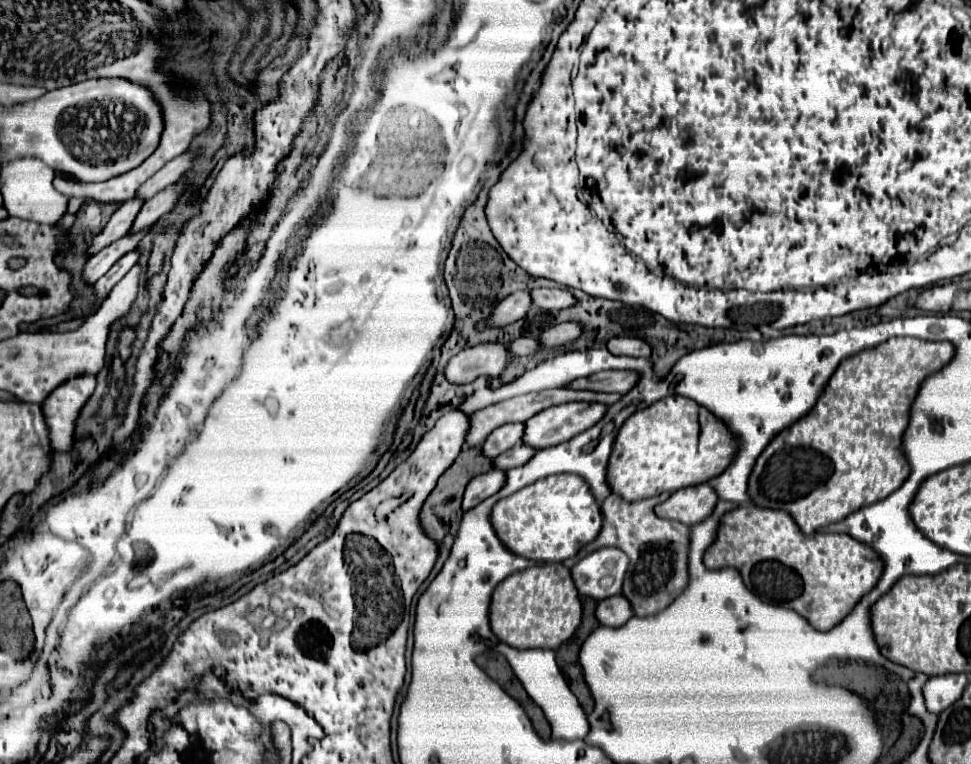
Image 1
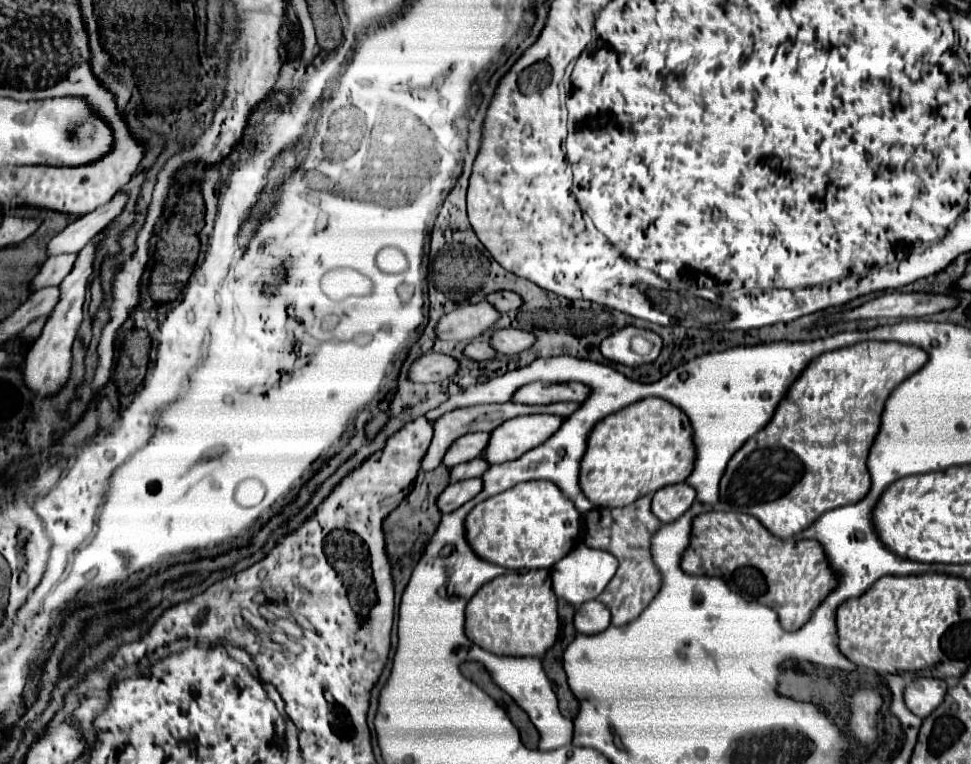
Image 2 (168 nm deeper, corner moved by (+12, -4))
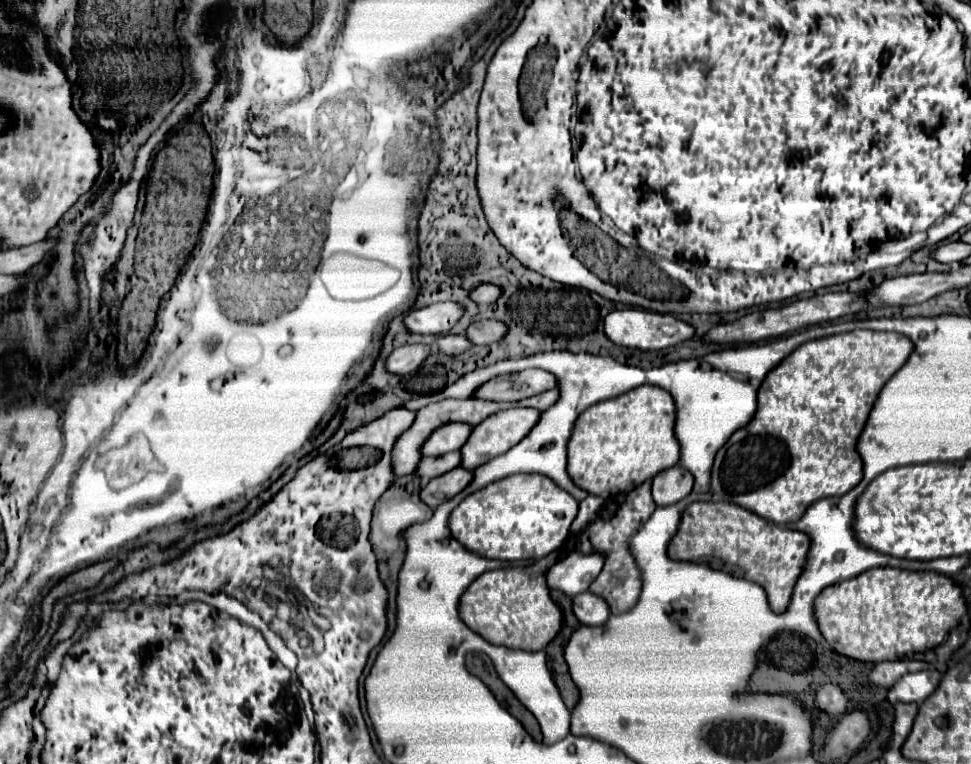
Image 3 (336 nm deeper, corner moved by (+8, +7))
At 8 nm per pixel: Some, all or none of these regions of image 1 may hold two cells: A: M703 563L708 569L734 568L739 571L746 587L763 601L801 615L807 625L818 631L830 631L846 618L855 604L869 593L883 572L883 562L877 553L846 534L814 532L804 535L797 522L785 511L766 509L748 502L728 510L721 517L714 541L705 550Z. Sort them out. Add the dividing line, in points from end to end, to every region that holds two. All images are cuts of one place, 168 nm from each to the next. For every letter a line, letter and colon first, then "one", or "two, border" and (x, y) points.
A: one

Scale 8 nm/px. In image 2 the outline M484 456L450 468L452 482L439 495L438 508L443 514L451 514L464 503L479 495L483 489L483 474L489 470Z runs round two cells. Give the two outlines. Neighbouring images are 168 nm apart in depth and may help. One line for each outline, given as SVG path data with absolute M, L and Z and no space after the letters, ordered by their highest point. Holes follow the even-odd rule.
M481 456L467 463L460 463L450 468L452 482L464 481L471 478L483 478L483 474L489 470L490 463L487 463L484 456Z
M482 478L465 479L454 481L446 487L442 495L439 495L438 508L443 514L451 514L464 503L471 502L471 499L479 495L483 489Z

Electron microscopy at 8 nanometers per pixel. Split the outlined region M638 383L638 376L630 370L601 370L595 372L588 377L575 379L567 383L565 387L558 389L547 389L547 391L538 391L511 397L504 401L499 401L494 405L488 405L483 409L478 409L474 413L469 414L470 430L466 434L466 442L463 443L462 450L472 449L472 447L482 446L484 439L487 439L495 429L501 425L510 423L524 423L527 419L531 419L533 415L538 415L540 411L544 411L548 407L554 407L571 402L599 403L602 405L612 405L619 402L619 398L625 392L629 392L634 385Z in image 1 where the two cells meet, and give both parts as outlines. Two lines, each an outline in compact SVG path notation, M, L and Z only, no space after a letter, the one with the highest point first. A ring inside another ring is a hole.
M601 370L588 377L575 379L567 383L569 390L585 390L599 393L615 393L623 395L638 383L638 376L630 370Z
M559 387L558 389L547 389L547 391L538 391L533 393L527 393L525 395L519 395L518 397L511 397L504 401L499 401L494 405L488 405L483 409L478 409L474 413L469 414L470 430L466 434L466 442L463 443L462 450L472 449L472 447L482 446L484 439L487 439L495 429L501 427L501 425L510 423L524 423L527 419L531 419L533 415L538 415L540 411L544 411L548 407L554 407L571 402L586 402L586 403L599 403L602 405L612 405L619 402L621 394L615 393L599 393L594 391L585 390L569 390L565 387Z

